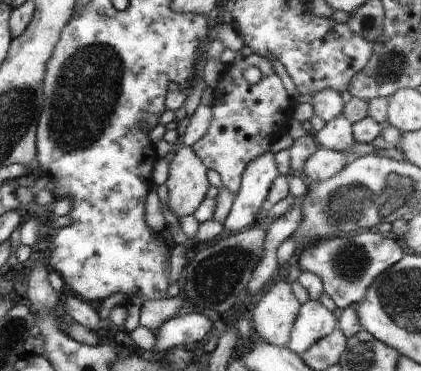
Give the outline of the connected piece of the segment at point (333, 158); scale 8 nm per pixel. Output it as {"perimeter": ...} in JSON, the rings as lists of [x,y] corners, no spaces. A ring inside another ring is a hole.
{"perimeter":[[[318,147],[305,162],[304,173],[312,182],[324,182],[337,175],[348,163],[343,152]]]}

